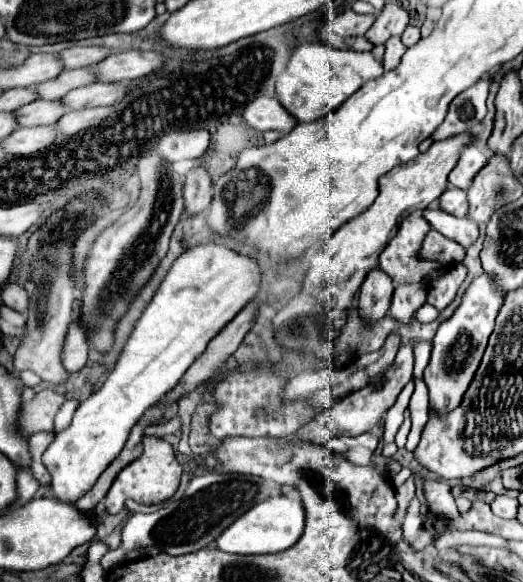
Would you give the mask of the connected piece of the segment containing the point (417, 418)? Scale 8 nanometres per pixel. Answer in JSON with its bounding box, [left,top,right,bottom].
[407,380,429,452]

